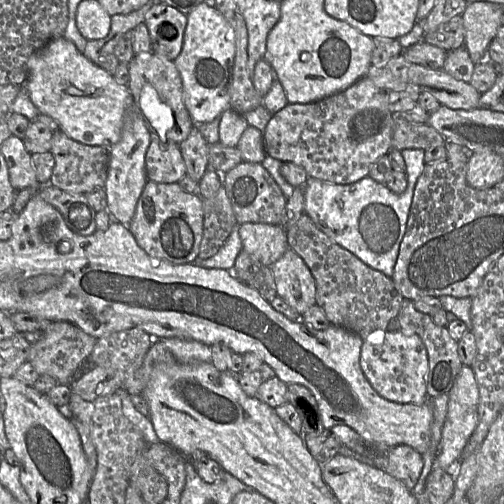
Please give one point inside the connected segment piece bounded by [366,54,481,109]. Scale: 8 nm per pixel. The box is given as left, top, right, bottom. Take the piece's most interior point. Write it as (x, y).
(398, 74)

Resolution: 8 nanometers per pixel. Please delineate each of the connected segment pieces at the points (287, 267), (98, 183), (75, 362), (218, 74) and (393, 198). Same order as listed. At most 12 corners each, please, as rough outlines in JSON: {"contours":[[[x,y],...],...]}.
{"contours":[[[293,250],[270,266],[277,296],[301,316],[315,280]],[[58,126],[50,184],[70,193],[104,188],[109,149]],[[51,322],[30,346],[39,375],[69,385],[97,339]],[[216,7],[187,14],[174,60],[195,124],[230,109],[234,32]],[[422,149],[407,188],[309,177],[304,213],[364,264],[393,276]]]}

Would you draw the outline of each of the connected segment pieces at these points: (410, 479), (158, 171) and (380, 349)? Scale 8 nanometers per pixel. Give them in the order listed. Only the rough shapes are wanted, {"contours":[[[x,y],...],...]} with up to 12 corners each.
{"contours":[[[408,445],[391,447],[385,471],[412,491],[424,466]],[[155,133],[145,154],[147,179],[178,183],[186,166],[178,144]],[[376,330],[360,367],[384,399],[428,400],[418,335]]]}

